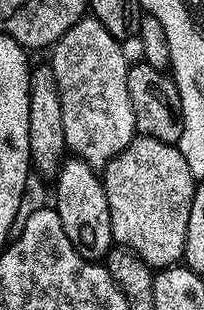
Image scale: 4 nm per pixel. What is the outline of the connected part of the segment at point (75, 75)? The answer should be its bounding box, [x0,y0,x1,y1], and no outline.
[51,19,135,169]

